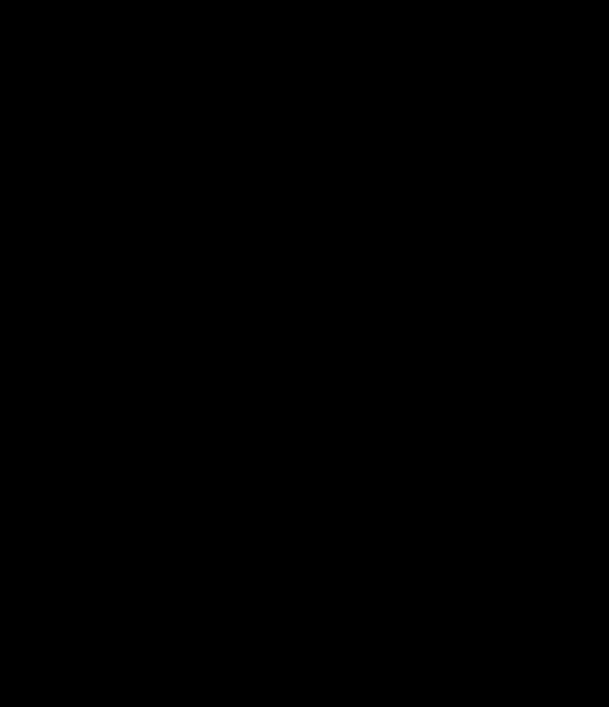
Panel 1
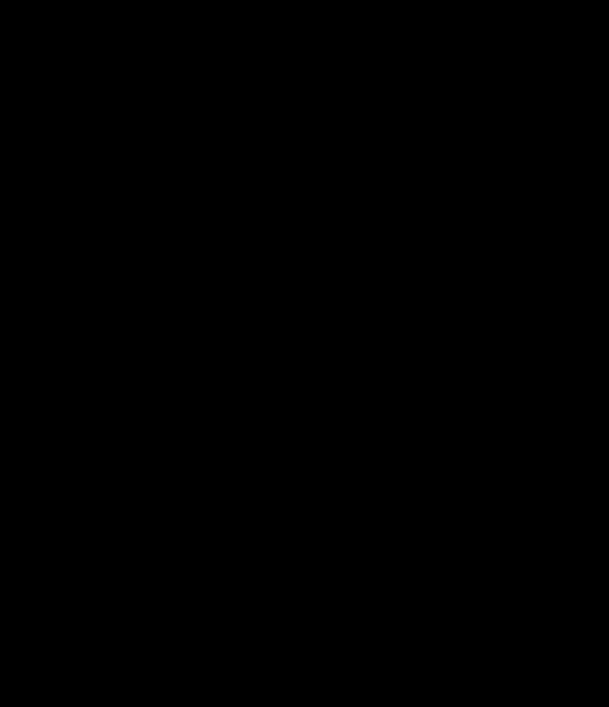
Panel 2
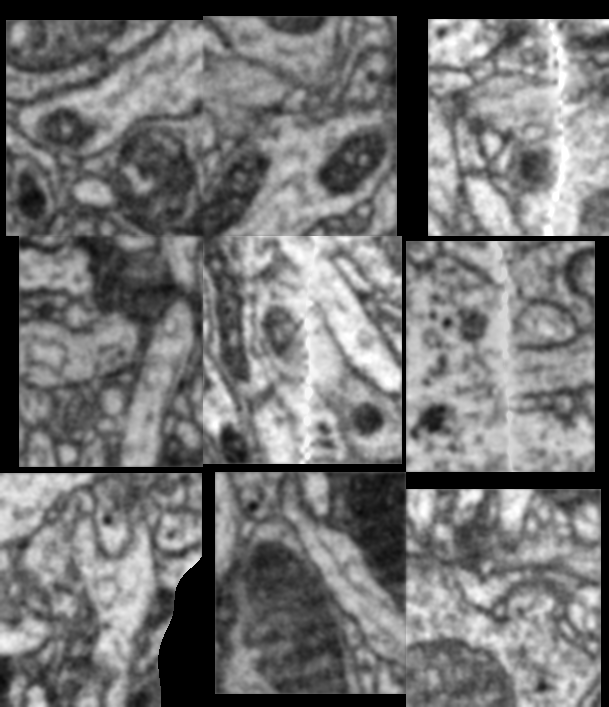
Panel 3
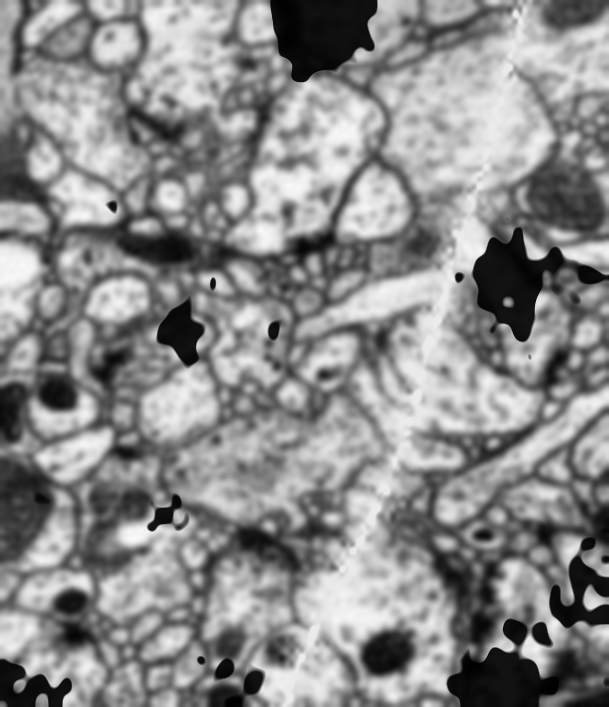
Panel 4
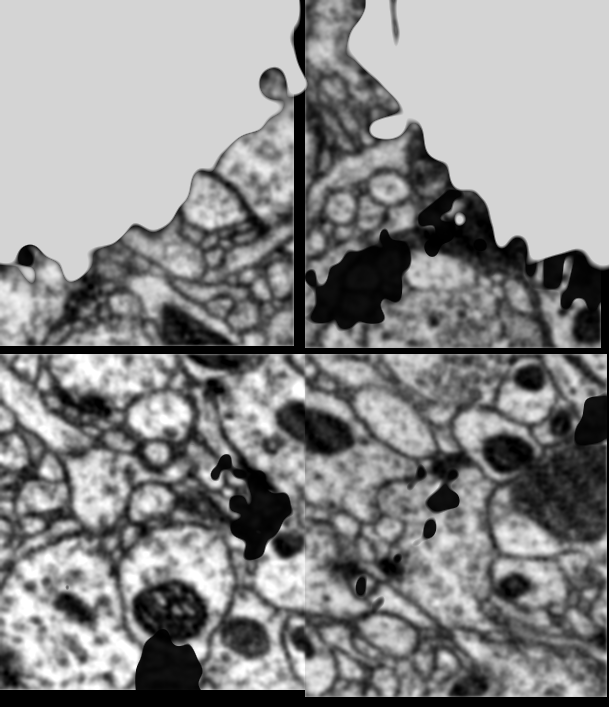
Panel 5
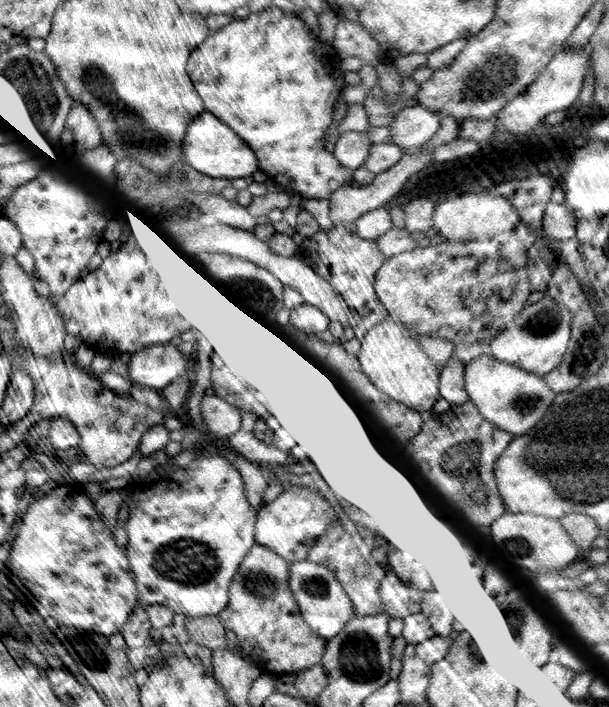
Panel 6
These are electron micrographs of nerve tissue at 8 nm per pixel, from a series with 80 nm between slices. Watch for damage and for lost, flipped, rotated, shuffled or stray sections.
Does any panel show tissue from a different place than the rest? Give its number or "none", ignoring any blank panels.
3

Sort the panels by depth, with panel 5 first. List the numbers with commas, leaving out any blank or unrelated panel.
5, 6, 4

